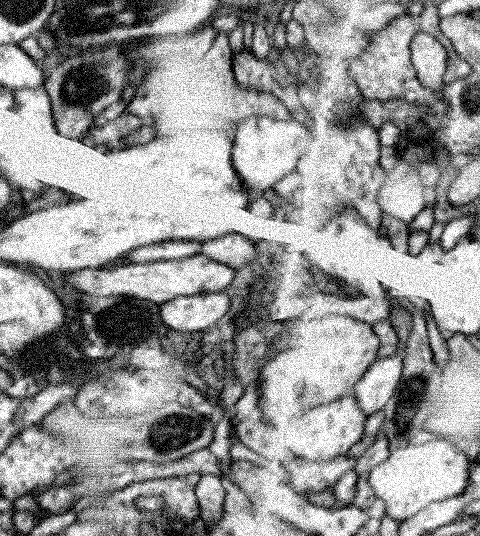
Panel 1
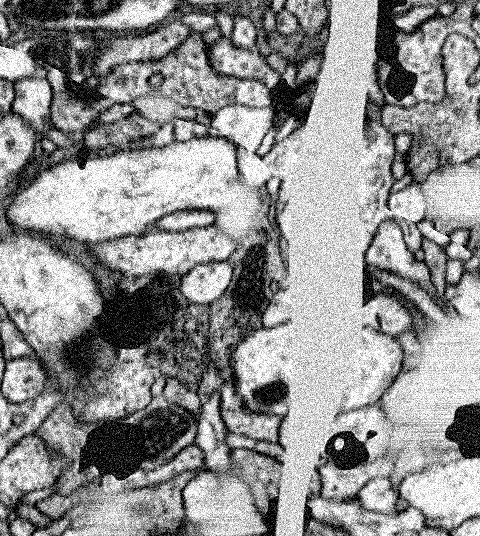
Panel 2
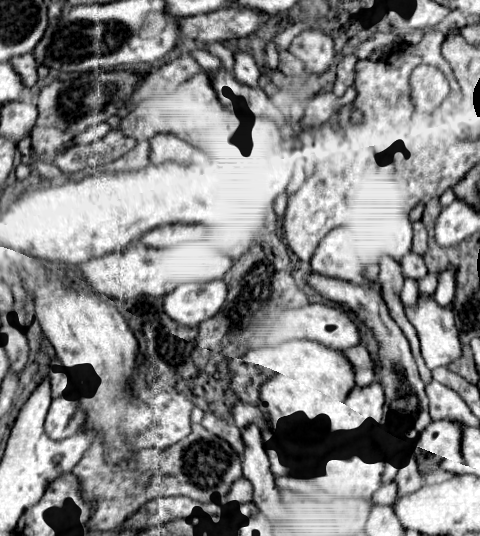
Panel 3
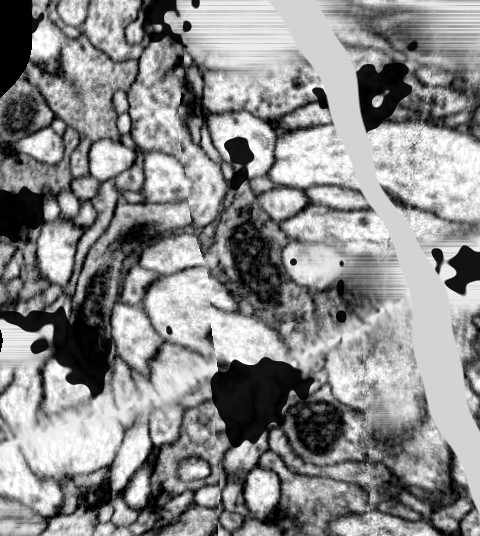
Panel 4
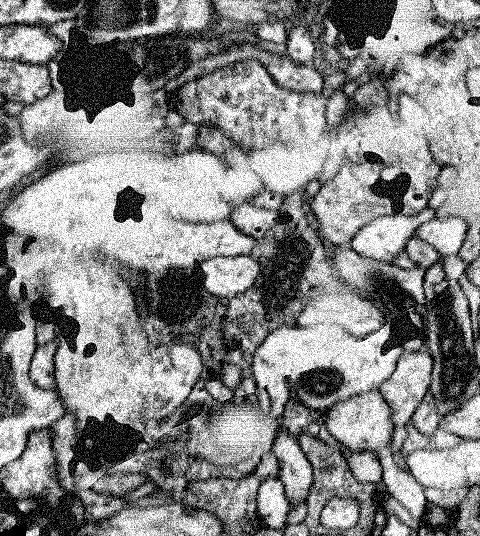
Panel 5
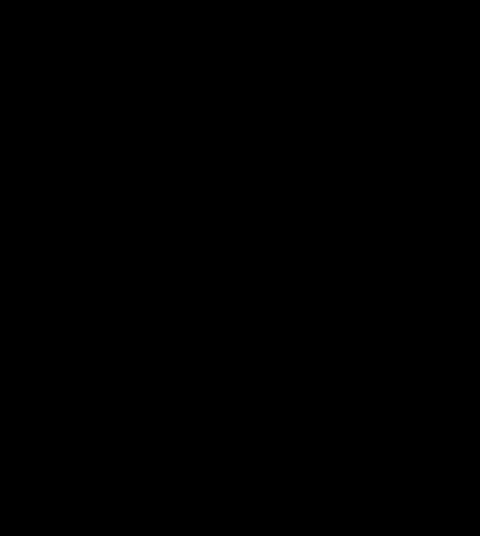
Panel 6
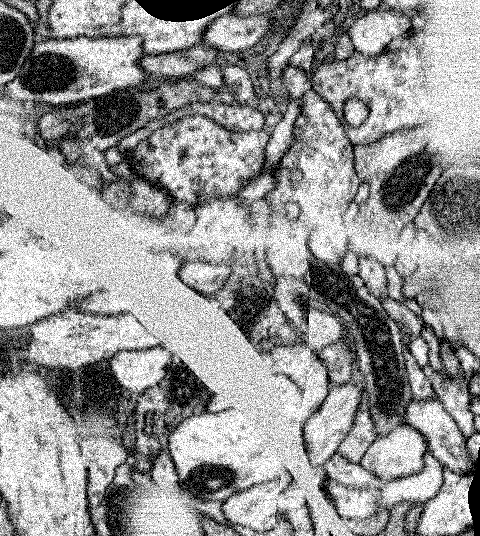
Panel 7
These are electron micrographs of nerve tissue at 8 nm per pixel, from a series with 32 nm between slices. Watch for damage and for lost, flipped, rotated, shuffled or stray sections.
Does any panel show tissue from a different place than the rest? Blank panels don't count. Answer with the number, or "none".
none

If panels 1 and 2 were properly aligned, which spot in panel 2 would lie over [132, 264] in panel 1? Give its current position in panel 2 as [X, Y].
[166, 231]

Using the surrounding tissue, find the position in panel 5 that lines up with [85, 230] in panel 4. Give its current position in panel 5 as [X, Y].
[477, 286]

